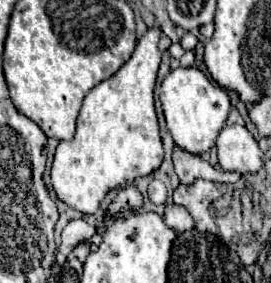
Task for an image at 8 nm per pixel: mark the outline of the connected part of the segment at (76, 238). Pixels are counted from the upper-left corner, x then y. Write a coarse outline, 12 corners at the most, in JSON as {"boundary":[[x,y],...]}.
{"boundary":[[70,221],[62,231],[55,265],[63,267],[68,253],[88,241],[96,229],[85,221]]}

